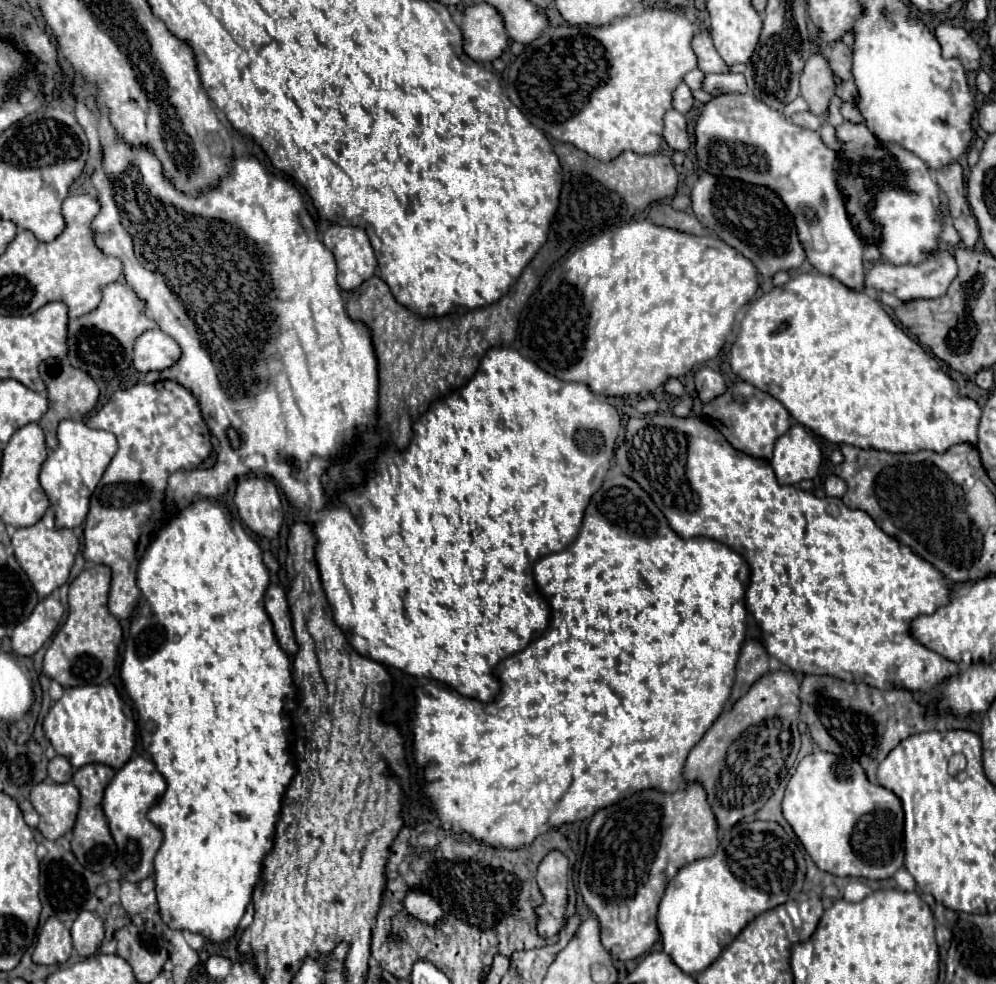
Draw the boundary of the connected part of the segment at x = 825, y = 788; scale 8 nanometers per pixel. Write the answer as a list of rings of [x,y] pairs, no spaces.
[[[830,752],[806,756],[792,774],[782,800],[782,812],[794,834],[814,860],[814,864],[832,876],[854,876],[868,880],[892,878],[904,866],[904,812],[894,792],[870,784],[856,760],[846,760]]]

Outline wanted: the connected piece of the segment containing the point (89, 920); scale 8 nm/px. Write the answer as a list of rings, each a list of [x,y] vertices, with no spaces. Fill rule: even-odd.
[[[82,912],[74,924],[72,924],[72,942],[74,950],[82,956],[88,958],[98,952],[100,944],[104,940],[104,926],[102,920],[96,918],[92,912]]]

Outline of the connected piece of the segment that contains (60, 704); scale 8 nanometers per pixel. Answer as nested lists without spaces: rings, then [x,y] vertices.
[[[114,684],[66,688],[64,696],[50,708],[44,718],[44,732],[54,750],[68,758],[74,768],[100,762],[120,770],[132,756],[136,744],[136,722],[132,708],[122,700]]]

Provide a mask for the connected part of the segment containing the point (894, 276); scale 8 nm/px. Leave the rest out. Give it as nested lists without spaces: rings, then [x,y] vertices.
[[[938,250],[930,254],[930,258],[918,262],[918,264],[890,264],[890,262],[876,262],[870,270],[864,274],[864,284],[870,288],[878,288],[884,292],[896,294],[900,300],[912,300],[912,298],[938,298],[942,292],[946,292],[950,280],[956,276],[956,262],[954,256],[946,250]]]

